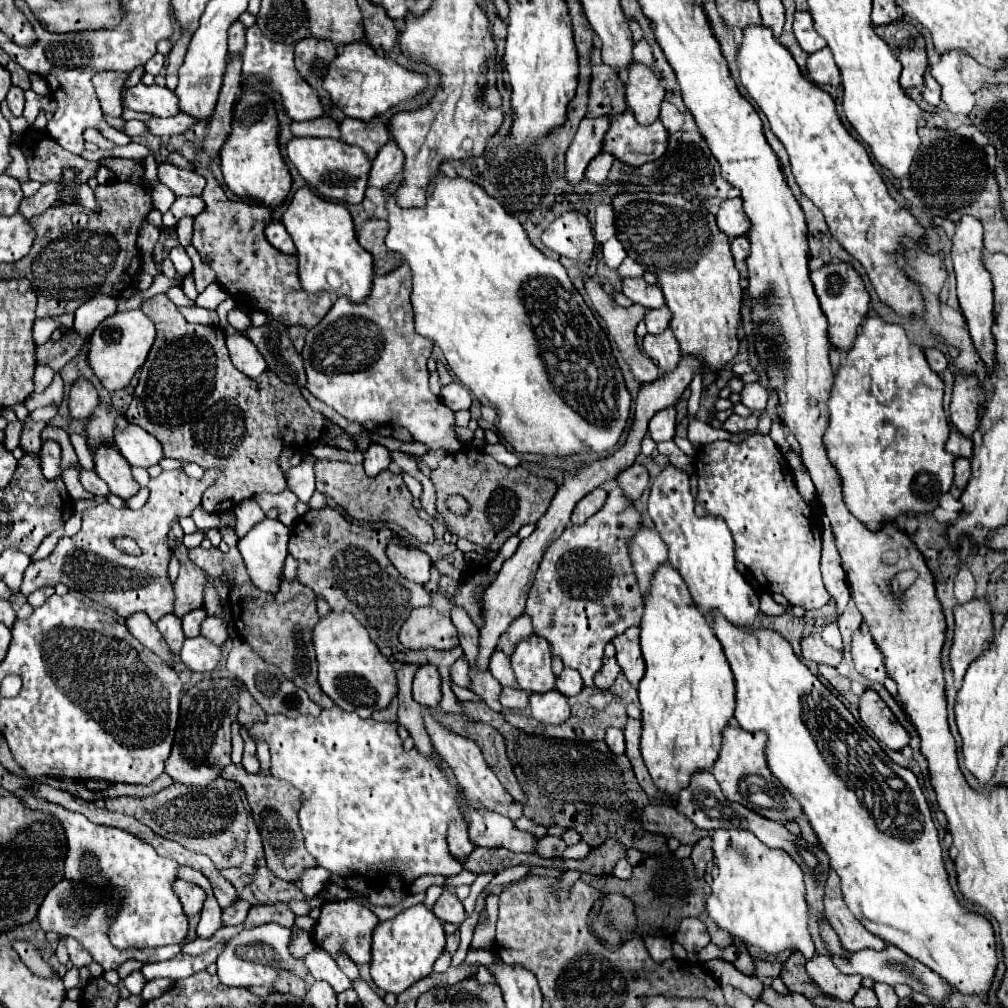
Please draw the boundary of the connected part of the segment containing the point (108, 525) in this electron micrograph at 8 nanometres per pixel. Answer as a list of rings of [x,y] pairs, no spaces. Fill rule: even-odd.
[[[208,469],[204,471],[202,479],[190,479],[188,475],[184,475],[182,471],[162,471],[158,477],[150,479],[148,489],[150,489],[150,497],[146,501],[146,505],[138,511],[128,511],[128,509],[114,509],[108,501],[98,503],[96,507],[88,509],[84,513],[82,519],[82,529],[74,535],[74,537],[62,537],[54,549],[54,553],[50,553],[46,559],[42,561],[32,561],[24,573],[24,581],[22,581],[22,593],[30,595],[32,591],[36,591],[38,587],[54,587],[60,581],[68,587],[68,589],[76,589],[76,591],[88,591],[88,597],[108,609],[112,609],[118,617],[126,619],[134,613],[146,613],[154,623],[172,613],[174,609],[174,595],[172,595],[172,585],[168,581],[168,563],[170,563],[170,555],[172,549],[168,545],[168,531],[172,527],[172,523],[180,517],[180,515],[192,515],[192,509],[196,509],[200,505],[200,497],[202,493],[222,475],[222,469]],[[112,537],[132,537],[136,539],[136,543],[142,549],[140,557],[130,557],[122,551],[118,551],[112,545]]]

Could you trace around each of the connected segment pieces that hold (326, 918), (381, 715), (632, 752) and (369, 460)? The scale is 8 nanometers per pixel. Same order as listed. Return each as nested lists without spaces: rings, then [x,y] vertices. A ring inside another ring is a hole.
[[[328,901],[320,909],[320,919],[314,929],[314,939],[332,957],[336,957],[340,949],[346,949],[346,953],[354,963],[368,963],[372,949],[372,933],[378,923],[380,923],[378,917],[368,907],[358,905],[356,901]]]
[[[394,698],[388,709],[384,709],[384,711],[376,711],[376,713],[372,715],[372,719],[376,719],[376,721],[390,721],[390,723],[394,723],[394,721],[397,720],[398,707],[398,698]]]
[[[628,717],[628,723],[626,723],[626,727],[624,727],[626,757],[630,759],[632,769],[634,769],[634,773],[636,773],[636,779],[638,779],[640,787],[648,793],[648,797],[658,797],[658,799],[666,801],[668,805],[672,805],[670,797],[662,795],[662,793],[654,787],[654,783],[652,783],[652,779],[650,779],[648,771],[646,771],[646,765],[644,765],[642,755],[640,755],[640,731],[642,731],[642,723],[640,723],[638,719],[630,719],[630,717]]]
[[[372,443],[366,451],[364,451],[364,469],[368,477],[376,477],[380,471],[384,471],[390,465],[390,451],[380,445],[380,443]]]

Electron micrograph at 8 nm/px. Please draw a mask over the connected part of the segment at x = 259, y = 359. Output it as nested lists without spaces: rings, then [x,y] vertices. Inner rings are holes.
[[[230,335],[226,337],[226,345],[230,349],[230,357],[236,369],[256,379],[266,369],[266,361],[256,349],[256,345],[246,335]]]

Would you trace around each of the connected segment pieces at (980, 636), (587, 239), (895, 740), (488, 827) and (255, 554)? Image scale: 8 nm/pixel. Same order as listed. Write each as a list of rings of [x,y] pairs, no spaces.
[[[972,599],[964,605],[956,605],[954,617],[956,629],[954,643],[950,649],[950,663],[956,683],[960,683],[974,657],[978,657],[990,645],[990,637],[994,637],[994,627],[990,605],[978,599]]]
[[[576,211],[560,215],[544,231],[542,243],[574,261],[588,261],[596,247],[590,221],[586,221],[586,215]]]
[[[872,689],[860,697],[860,719],[864,727],[888,749],[902,751],[910,743],[910,733],[898,723],[888,705]]]
[[[470,807],[470,827],[468,835],[470,841],[478,847],[506,847],[512,853],[536,853],[538,837],[520,831],[514,827],[512,819],[492,813],[492,811],[476,811]]]
[[[264,519],[238,543],[252,583],[266,593],[278,593],[278,583],[288,555],[288,537],[290,529],[286,525]]]

